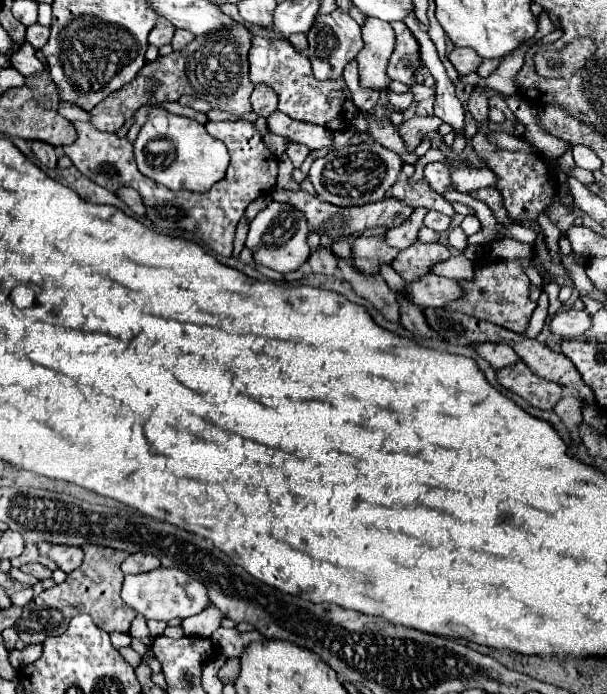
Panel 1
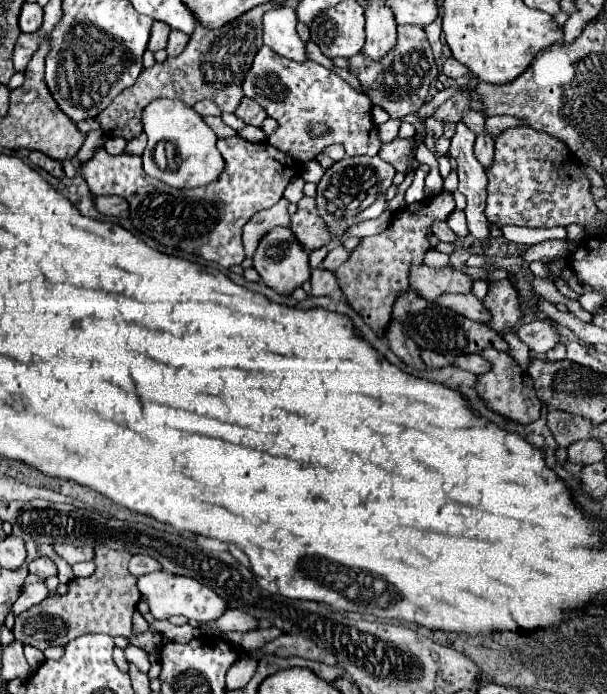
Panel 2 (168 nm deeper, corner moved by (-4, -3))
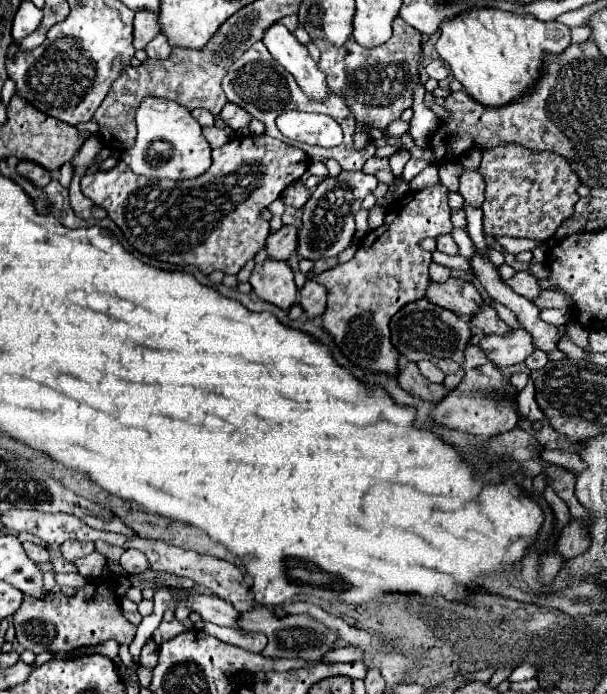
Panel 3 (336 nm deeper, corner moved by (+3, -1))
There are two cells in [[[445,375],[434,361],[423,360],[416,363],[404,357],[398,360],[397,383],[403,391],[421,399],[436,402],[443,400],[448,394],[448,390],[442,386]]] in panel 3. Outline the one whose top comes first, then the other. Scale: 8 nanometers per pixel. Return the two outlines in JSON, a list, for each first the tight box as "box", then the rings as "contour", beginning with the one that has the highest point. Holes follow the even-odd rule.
[{"box":[396,357,448,402],"contour":[[[400,357],[398,360],[396,379],[403,391],[421,399],[439,402],[448,394],[448,390],[442,384],[429,382],[419,371],[416,362],[404,357]]]},{"box":[416,360,446,384],"contour":[[[423,360],[417,362],[416,364],[419,367],[421,374],[423,374],[429,382],[434,382],[436,384],[442,384],[444,382],[446,374],[437,367],[434,361]]]}]

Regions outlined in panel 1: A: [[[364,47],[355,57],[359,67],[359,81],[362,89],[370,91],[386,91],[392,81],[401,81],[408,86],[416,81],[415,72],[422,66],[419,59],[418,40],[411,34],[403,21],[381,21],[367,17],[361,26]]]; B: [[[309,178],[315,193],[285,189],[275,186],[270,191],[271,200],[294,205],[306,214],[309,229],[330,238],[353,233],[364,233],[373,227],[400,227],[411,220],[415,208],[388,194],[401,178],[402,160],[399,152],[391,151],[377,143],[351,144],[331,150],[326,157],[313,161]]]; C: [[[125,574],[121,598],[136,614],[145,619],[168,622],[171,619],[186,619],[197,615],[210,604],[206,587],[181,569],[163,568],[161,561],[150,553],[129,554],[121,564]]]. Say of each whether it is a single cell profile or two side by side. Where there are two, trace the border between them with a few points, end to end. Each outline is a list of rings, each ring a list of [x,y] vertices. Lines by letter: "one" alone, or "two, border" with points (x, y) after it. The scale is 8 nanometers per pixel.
A: two, border (391, 24), (394, 32), (394, 46), (389, 54), (386, 72), (393, 79)
B: two, border (316, 192), (320, 199), (339, 206), (375, 201), (383, 197), (387, 192)
C: two, border (160, 566), (146, 572), (125, 574)

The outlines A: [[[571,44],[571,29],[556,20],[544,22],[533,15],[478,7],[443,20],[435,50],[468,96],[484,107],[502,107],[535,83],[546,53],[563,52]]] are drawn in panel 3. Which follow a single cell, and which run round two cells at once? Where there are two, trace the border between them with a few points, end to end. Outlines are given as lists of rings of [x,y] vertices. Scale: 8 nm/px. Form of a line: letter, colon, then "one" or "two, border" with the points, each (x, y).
A: one

